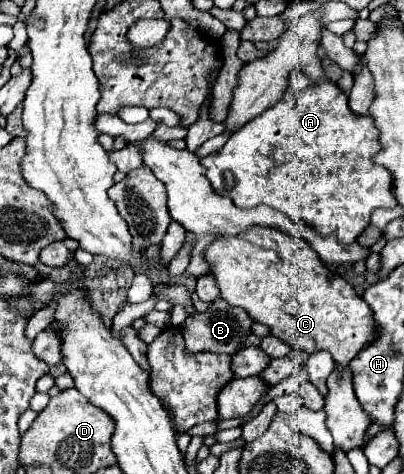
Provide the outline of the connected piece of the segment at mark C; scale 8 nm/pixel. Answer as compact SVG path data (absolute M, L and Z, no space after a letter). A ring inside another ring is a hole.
M251 226L235 236L217 236L205 248L203 256L211 266L211 274L221 290L223 300L227 300L233 306L245 308L247 314L253 320L265 324L273 336L307 354L317 350L327 350L333 356L335 366L343 368L349 364L351 358L357 356L357 352L363 346L369 344L369 340L373 340L375 328L373 328L371 308L353 290L349 282L345 282L341 276L331 272L317 258L317 252L299 238L293 238L271 226Z

